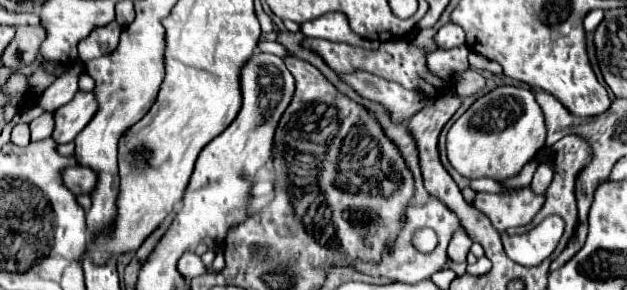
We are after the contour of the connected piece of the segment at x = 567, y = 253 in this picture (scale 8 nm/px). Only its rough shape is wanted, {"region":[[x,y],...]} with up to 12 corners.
{"region":[[588,222],[579,224],[565,251],[551,263],[551,271],[565,265],[585,243]]}

